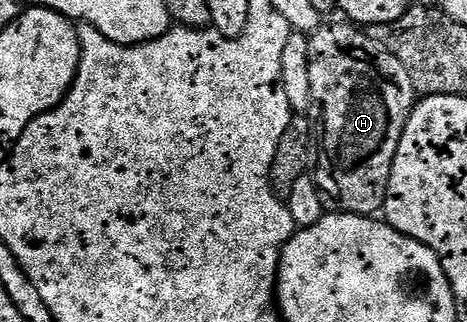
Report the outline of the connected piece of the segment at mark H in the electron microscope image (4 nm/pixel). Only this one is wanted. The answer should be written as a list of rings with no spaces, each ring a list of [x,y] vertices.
[[[344,23],[345,25],[329,25],[322,24],[316,33],[309,37],[309,66],[311,67],[311,95],[314,102],[325,104],[325,142],[322,143],[321,149],[325,152],[325,157],[316,158],[315,161],[315,180],[318,189],[330,202],[334,201],[336,208],[343,213],[354,213],[360,217],[368,217],[376,214],[384,206],[385,196],[387,195],[387,187],[391,179],[391,167],[395,163],[395,151],[399,151],[399,139],[403,139],[403,131],[407,127],[409,117],[413,114],[413,107],[418,100],[419,94],[413,90],[411,83],[411,75],[407,75],[407,67],[403,67],[403,63],[399,63],[399,59],[395,59],[395,55],[391,55],[379,43],[375,43],[375,39],[371,39],[368,32],[364,28],[358,27],[352,23]]]

